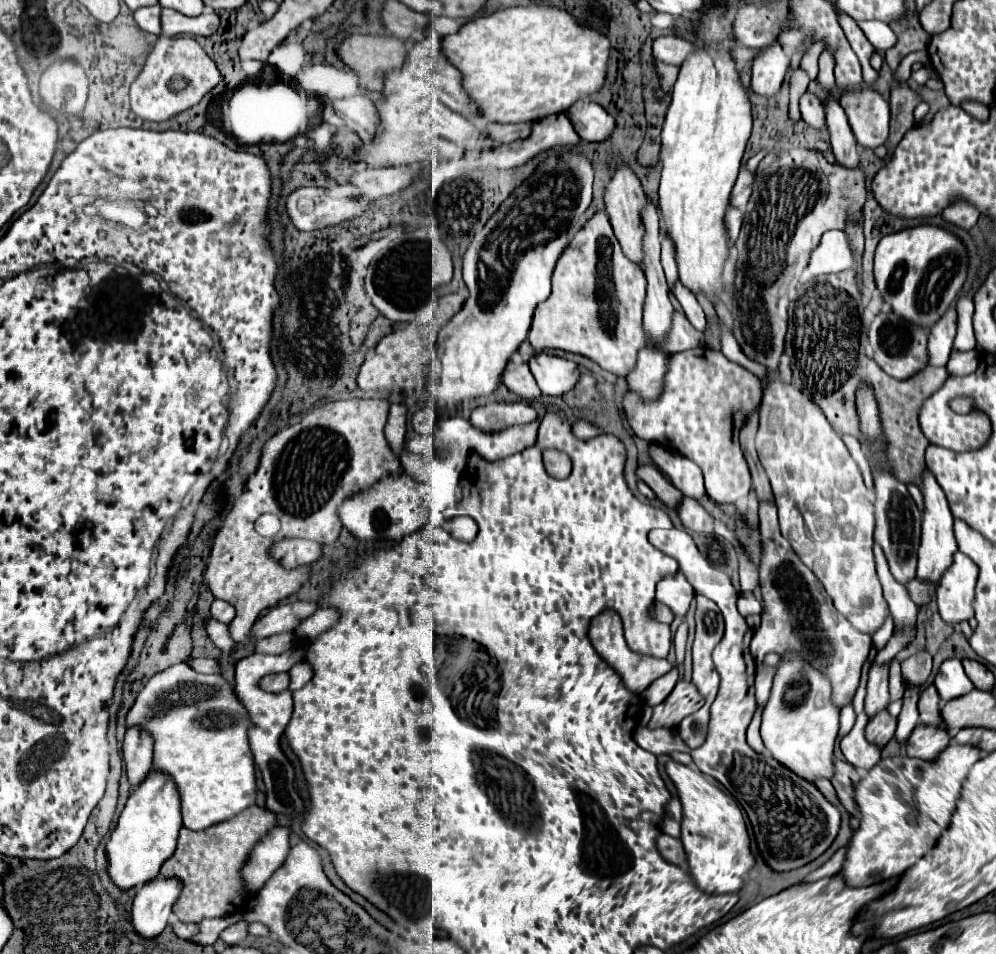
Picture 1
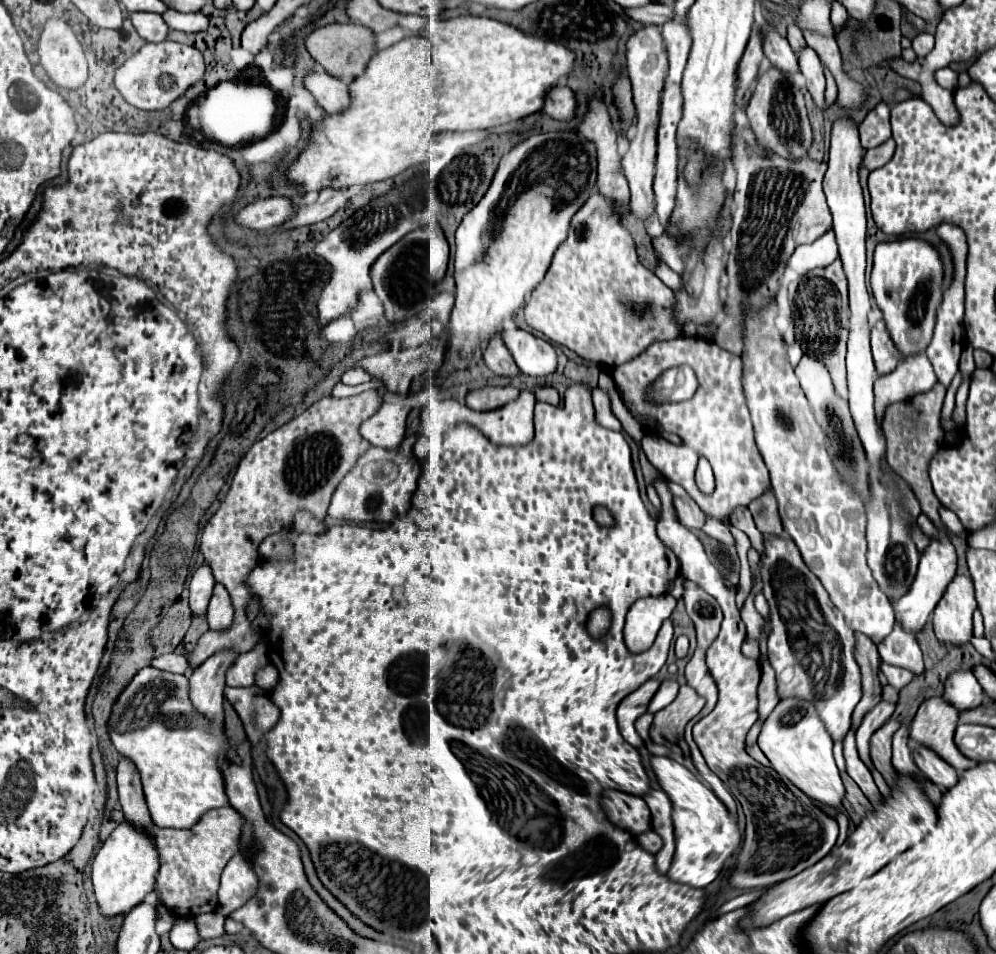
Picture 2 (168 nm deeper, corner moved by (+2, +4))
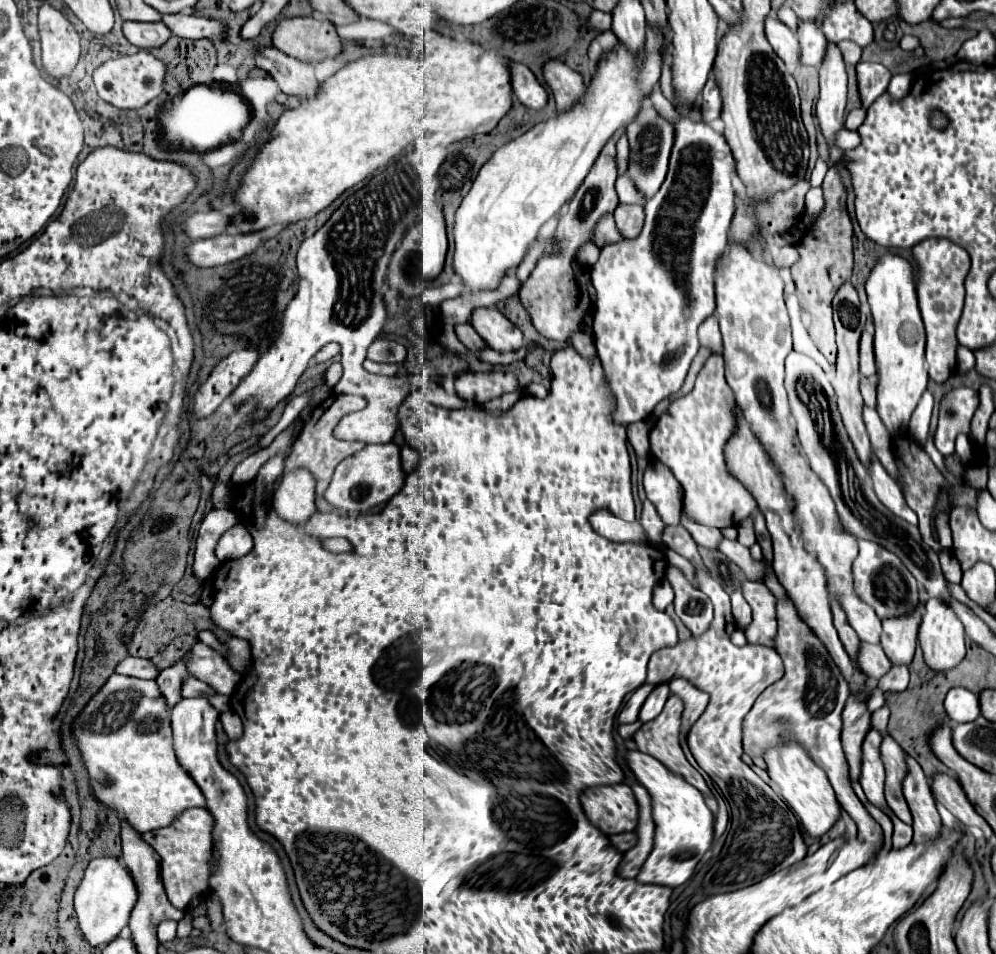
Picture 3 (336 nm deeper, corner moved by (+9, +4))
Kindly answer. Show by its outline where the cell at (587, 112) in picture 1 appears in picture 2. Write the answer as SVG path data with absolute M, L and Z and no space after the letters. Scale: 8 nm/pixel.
M556 85L546 93L542 113L546 113L548 117L558 121L570 121L574 117L574 111L576 111L576 101L570 87Z

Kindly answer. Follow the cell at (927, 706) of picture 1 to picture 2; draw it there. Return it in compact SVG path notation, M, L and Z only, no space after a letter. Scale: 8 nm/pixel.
M942 697L928 699L926 703L922 703L912 721L910 737L916 743L932 749L956 771L966 771L978 763L966 759L958 751L958 747L954 747L954 729L958 725L958 715L960 713Z

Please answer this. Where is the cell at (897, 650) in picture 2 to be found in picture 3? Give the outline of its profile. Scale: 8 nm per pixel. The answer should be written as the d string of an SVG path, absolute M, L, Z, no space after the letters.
M895 665L887 675L879 679L879 687L883 691L905 691L909 685L909 667L907 665Z

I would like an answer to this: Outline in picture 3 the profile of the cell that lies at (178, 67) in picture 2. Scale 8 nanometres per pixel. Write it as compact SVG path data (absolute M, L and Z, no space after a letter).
M141 49L135 55L127 55L127 57L119 57L103 63L93 73L93 81L103 101L115 105L117 109L141 109L143 105L147 105L149 101L161 95L163 83L165 83L165 63L163 59Z

